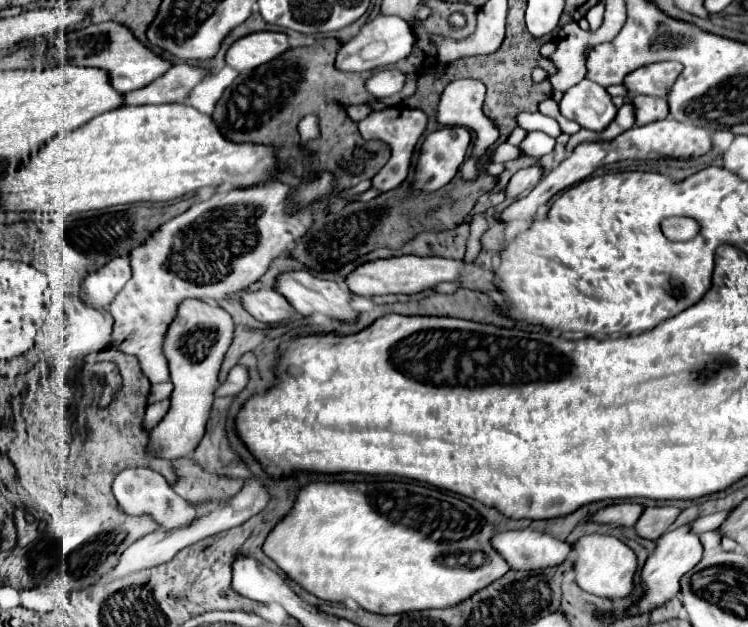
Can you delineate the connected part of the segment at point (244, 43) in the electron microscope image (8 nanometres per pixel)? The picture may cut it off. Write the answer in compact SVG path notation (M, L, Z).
M253 32L241 40L237 40L225 60L237 72L251 72L259 68L259 64L267 64L275 56L281 56L291 48L287 34L283 32Z

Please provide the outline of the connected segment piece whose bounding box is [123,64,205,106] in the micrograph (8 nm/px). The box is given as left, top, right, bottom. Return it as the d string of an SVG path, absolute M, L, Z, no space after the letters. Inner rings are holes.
M177 64L165 76L149 84L149 88L139 88L123 94L123 106L137 104L165 104L173 100L183 100L189 96L191 88L205 78L205 70L187 64Z

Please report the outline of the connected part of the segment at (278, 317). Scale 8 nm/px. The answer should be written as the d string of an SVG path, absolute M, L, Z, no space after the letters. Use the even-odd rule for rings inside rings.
M275 290L245 292L243 306L251 316L265 324L281 324L283 320L289 320L295 314L291 304Z

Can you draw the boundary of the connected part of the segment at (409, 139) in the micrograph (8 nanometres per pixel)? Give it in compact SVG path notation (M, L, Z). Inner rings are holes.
M390 107L385 110L377 110L359 122L359 132L365 140L383 140L391 148L389 162L377 172L377 176L373 176L373 188L377 188L379 192L389 192L389 190L397 188L407 178L415 144L423 136L427 122L429 122L429 118L423 110L411 110L408 107Z

